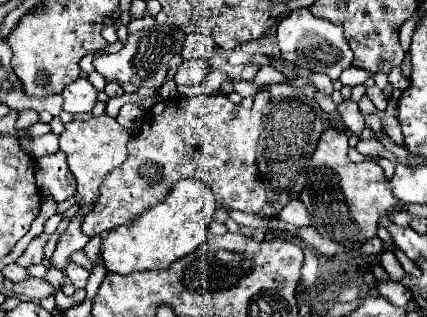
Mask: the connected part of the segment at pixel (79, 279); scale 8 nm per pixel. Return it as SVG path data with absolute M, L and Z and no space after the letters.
M68 263L68 267L66 267L66 275L70 277L70 281L74 283L74 287L76 289L80 289L80 287L86 287L86 283L88 283L88 271L82 267L82 265L78 265L78 263Z

